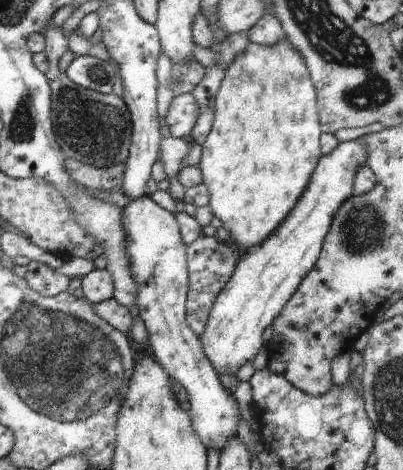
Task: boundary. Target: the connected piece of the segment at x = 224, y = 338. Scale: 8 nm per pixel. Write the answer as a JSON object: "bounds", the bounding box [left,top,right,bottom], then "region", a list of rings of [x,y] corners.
{"bounds":[199,139,366,373],"region":[[[358,139],[342,142],[330,154],[322,155],[307,190],[285,222],[276,228],[272,236],[268,236],[266,242],[238,257],[236,271],[212,304],[199,339],[204,355],[216,373],[239,372],[245,363],[254,361],[265,346],[262,339],[264,330],[272,326],[304,276],[316,265],[332,218],[344,200],[353,196],[356,170],[364,164],[366,150]]]}

